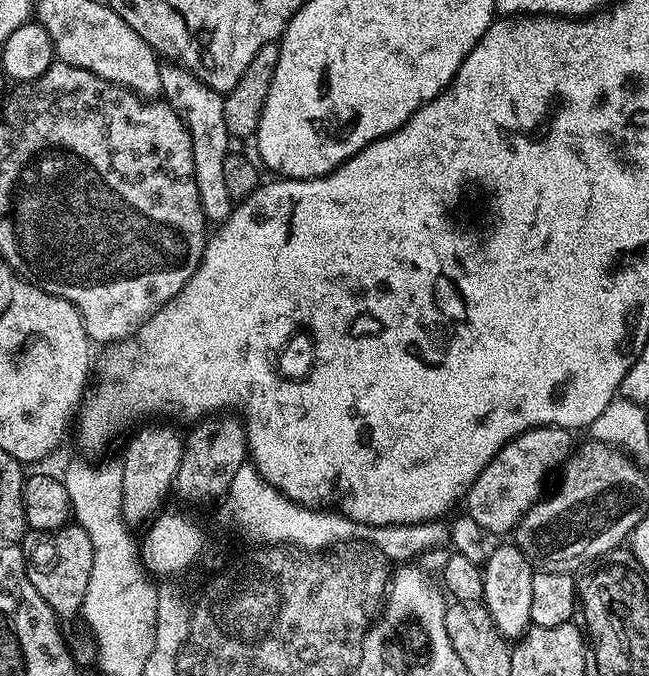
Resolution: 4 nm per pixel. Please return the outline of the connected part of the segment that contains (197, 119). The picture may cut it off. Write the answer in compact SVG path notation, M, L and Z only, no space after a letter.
M164 62L160 66L160 90L163 99L184 120L194 150L194 176L198 182L200 201L205 217L212 222L223 222L232 213L234 201L222 175L222 162L230 151L230 137L226 130L224 96L206 86L191 70L179 62Z

